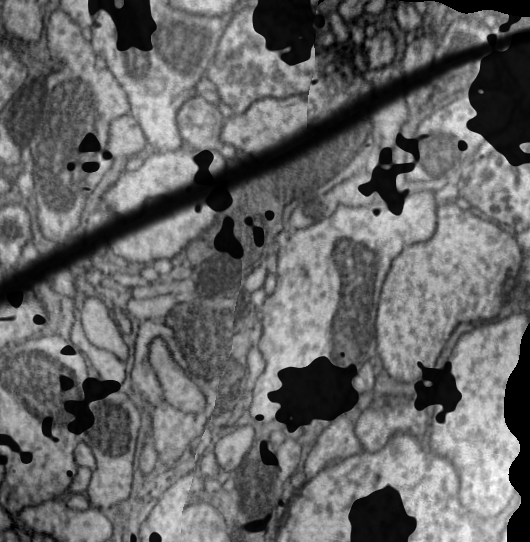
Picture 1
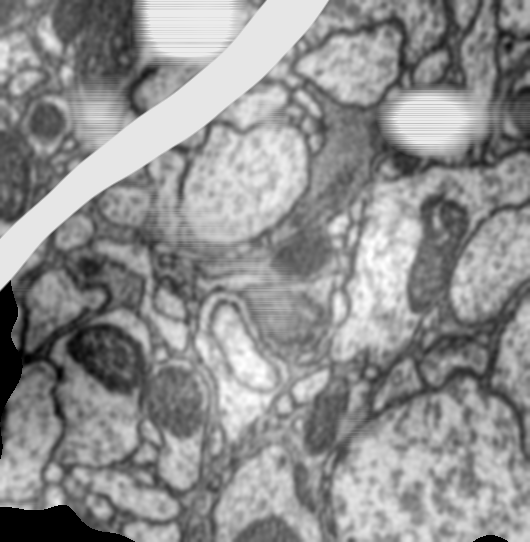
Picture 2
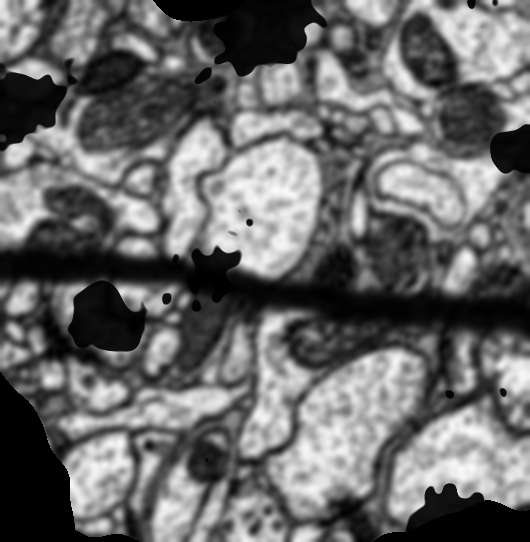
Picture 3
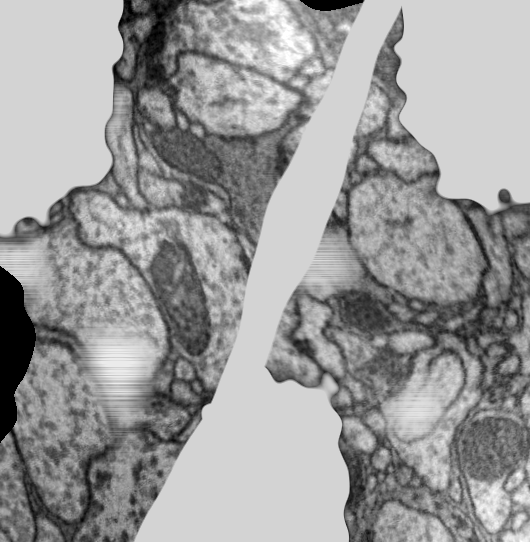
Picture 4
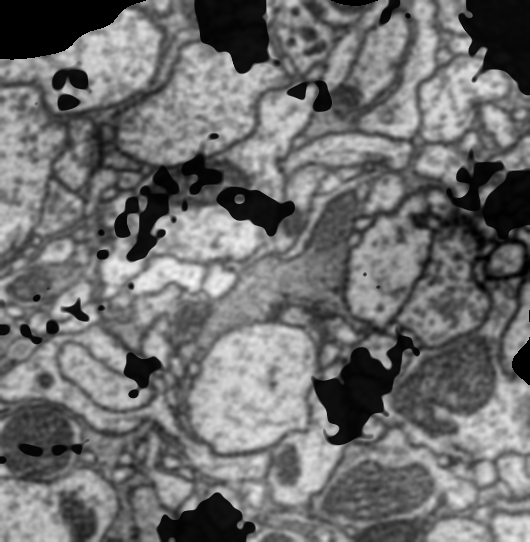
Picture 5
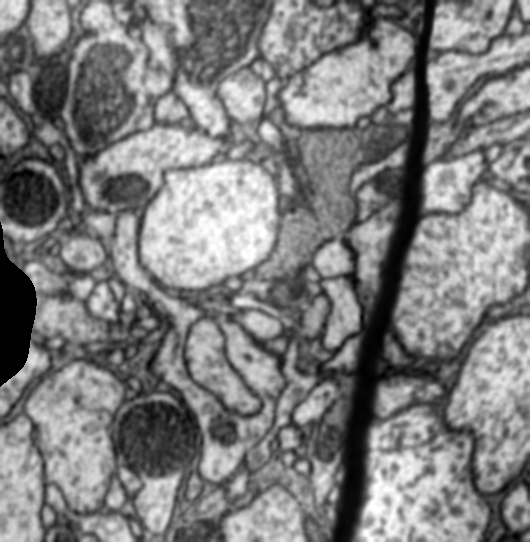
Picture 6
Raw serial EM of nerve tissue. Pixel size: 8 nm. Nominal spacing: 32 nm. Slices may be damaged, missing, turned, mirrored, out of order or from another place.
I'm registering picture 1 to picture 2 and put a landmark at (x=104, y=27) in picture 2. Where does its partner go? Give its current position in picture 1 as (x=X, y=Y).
(x=59, y=130)

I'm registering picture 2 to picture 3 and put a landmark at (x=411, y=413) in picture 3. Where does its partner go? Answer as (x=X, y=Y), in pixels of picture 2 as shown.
(x=499, y=307)

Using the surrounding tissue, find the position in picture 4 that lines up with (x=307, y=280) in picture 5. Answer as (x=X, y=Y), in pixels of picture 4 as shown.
(x=247, y=174)

